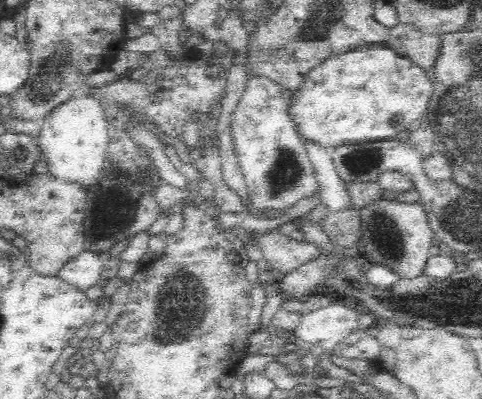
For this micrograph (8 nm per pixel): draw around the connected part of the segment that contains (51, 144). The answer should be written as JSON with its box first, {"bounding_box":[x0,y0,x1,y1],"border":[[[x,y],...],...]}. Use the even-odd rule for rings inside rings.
{"bounding_box":[39,94,109,185],"border":[[[72,94],[61,104],[55,106],[39,120],[41,131],[39,148],[49,164],[49,174],[60,180],[80,185],[92,184],[102,176],[107,165],[109,145],[109,121],[102,102],[96,96]]]}

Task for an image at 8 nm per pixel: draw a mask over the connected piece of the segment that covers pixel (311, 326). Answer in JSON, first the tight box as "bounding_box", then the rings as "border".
{"bounding_box":[299,301,361,353],"border":[[[334,301],[326,308],[303,315],[299,334],[310,344],[325,346],[332,353],[338,343],[359,331],[361,315],[356,308]]]}

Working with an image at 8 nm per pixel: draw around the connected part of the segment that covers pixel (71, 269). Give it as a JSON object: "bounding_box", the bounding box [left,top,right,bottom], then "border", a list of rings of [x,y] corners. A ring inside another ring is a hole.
{"bounding_box":[58,251,102,293],"border":[[[84,251],[67,262],[58,276],[76,285],[82,293],[87,293],[100,280],[102,274],[102,260],[91,251]]]}

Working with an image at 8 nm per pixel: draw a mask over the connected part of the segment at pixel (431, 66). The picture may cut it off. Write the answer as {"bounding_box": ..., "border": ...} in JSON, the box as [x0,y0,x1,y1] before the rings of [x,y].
{"bounding_box":[386,23,442,79],"border":[[[399,23],[390,29],[386,46],[420,67],[432,79],[442,48],[442,37],[423,33],[414,25]]]}

